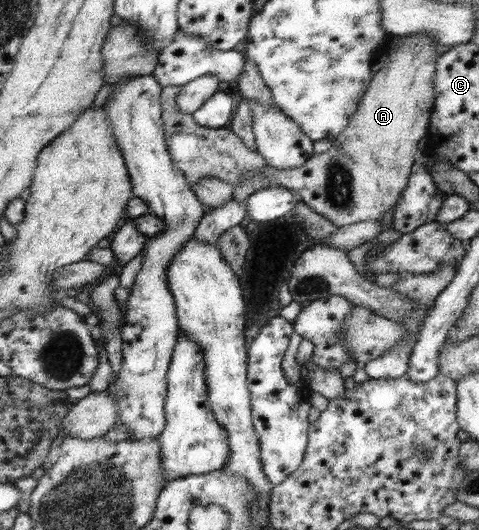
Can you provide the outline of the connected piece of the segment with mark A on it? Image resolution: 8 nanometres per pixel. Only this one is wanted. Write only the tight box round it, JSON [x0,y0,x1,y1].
[233,34,440,227]

